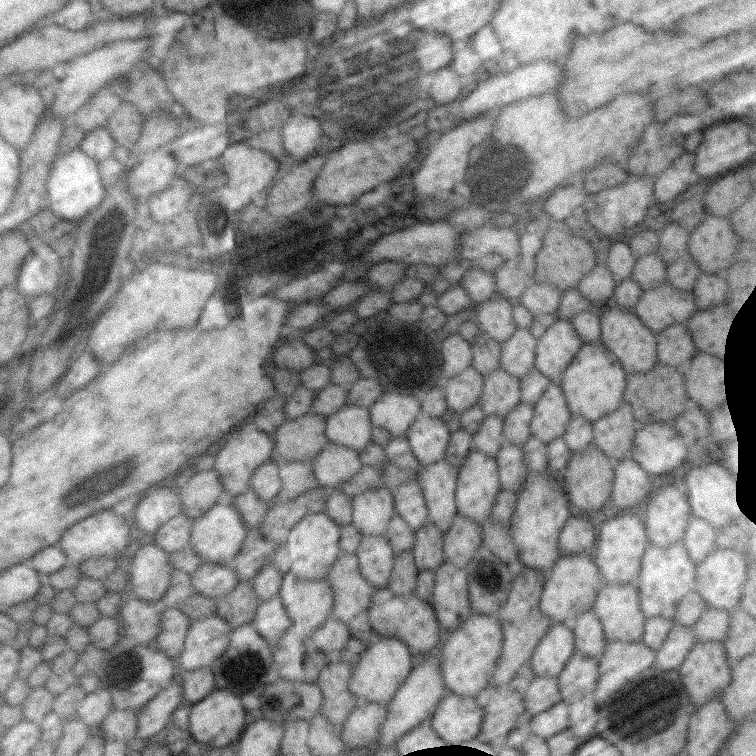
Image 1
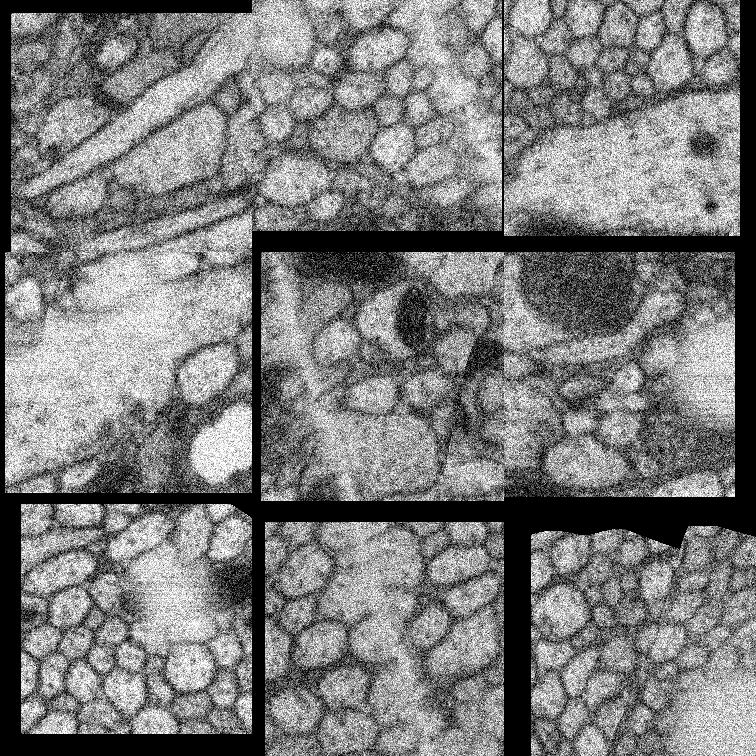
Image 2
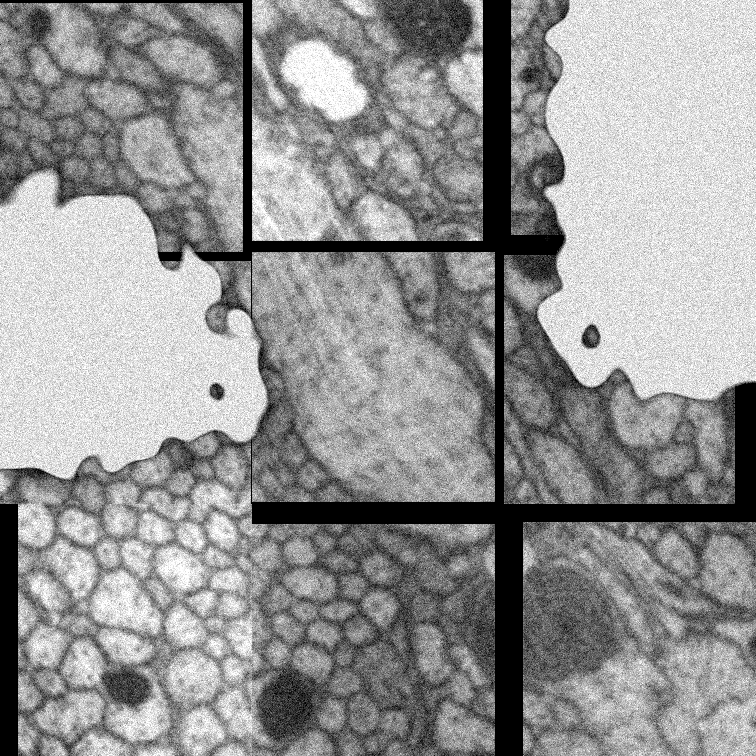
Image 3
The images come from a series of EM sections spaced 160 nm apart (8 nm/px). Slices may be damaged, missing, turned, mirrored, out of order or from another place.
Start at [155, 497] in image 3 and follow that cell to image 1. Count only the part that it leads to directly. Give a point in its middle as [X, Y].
[408, 501]

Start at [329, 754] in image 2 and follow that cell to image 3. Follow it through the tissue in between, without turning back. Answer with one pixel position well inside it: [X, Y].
[239, 719]

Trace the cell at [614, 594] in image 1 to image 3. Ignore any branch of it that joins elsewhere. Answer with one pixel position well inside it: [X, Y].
[66, 717]

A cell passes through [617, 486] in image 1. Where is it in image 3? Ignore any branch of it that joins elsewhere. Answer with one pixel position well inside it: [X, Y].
[199, 732]

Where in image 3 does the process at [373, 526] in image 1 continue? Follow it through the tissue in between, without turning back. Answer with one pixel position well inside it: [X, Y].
[152, 466]

